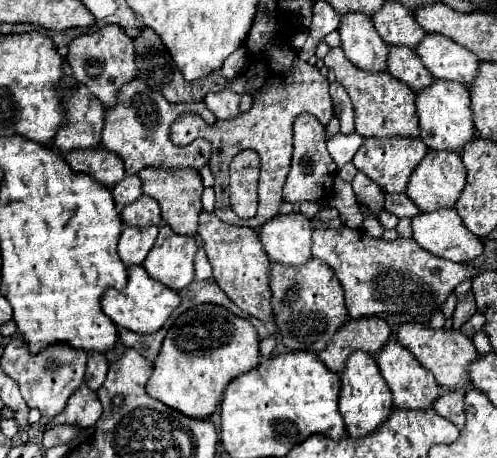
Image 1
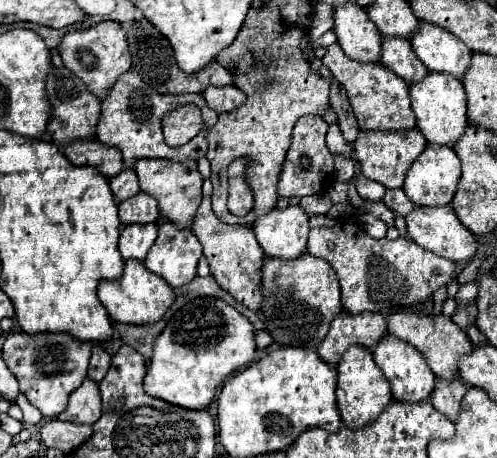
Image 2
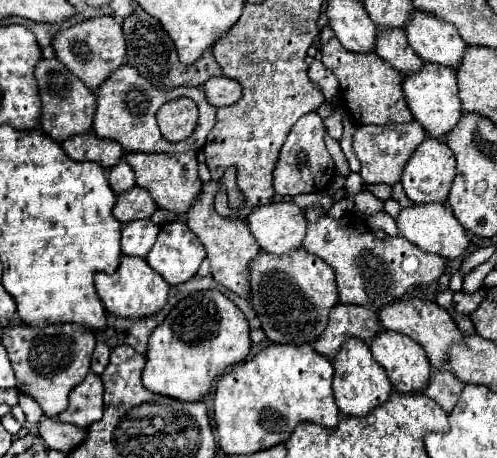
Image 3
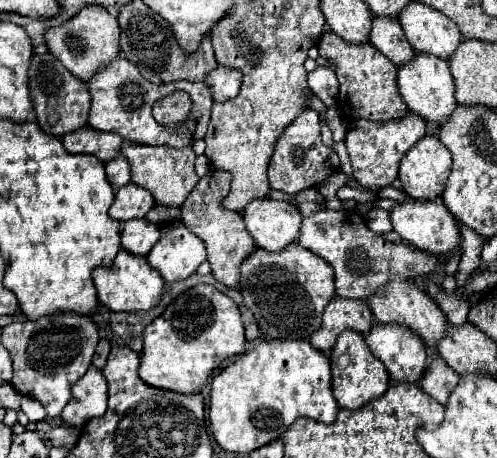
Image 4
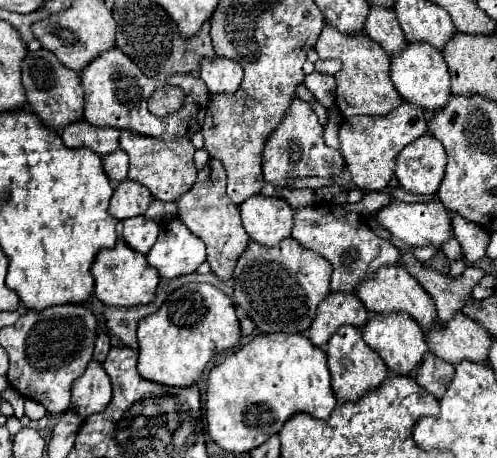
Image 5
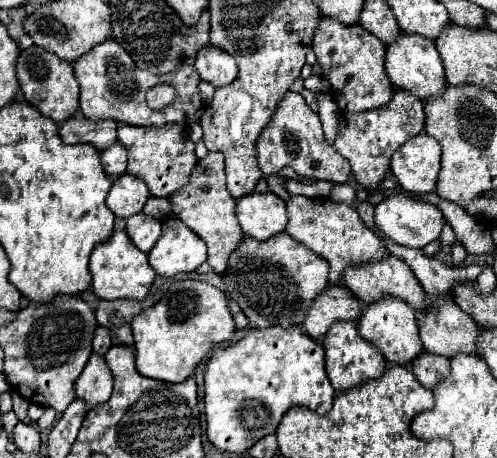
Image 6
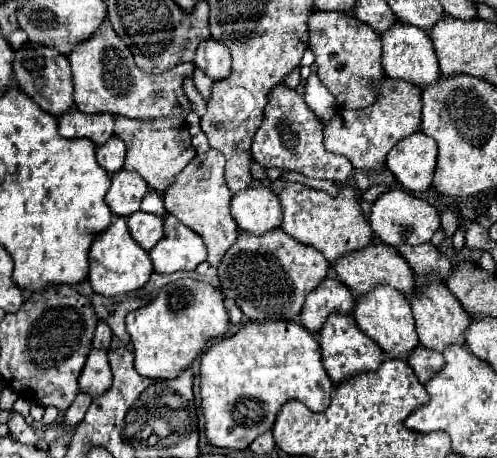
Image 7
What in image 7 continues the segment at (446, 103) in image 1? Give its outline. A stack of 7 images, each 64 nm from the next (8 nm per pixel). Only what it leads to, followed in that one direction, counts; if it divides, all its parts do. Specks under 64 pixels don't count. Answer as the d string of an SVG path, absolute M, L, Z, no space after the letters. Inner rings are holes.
M396 20L386 32L380 34L382 40L382 68L390 78L404 78L416 86L426 86L438 80L440 68L436 60L436 52L428 34L412 24Z

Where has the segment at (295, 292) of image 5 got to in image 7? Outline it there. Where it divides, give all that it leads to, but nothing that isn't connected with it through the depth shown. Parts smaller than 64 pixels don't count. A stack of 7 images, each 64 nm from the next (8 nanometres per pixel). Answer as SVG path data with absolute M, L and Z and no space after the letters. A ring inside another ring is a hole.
M274 228L262 236L240 232L216 270L222 294L236 300L248 320L260 322L266 318L296 320L304 306L304 296L326 278L328 268L330 264L320 252L316 252L316 248L294 240L280 228Z

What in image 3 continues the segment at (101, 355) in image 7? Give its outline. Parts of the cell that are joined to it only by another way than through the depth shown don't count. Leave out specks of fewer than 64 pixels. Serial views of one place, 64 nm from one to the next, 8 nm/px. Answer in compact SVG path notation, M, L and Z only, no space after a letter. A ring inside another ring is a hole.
M88 372L88 376L70 392L70 406L58 416L58 420L76 424L78 428L88 428L88 424L100 420L102 412L104 384L98 374Z

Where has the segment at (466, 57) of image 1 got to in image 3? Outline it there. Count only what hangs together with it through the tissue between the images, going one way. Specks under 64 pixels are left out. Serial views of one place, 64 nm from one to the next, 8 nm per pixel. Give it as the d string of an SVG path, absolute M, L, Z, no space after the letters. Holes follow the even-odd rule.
M412 10L408 24L404 26L408 44L426 62L444 64L456 68L462 52L468 46L454 24L436 18L424 10Z

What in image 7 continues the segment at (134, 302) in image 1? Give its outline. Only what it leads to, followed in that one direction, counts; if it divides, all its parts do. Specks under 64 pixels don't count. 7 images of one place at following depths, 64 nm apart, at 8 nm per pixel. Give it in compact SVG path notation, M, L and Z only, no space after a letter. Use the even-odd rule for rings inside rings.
M118 216L106 230L98 232L92 240L90 254L88 254L88 282L94 292L104 296L116 296L124 292L132 292L142 288L152 274L152 262L144 248L140 248L126 228L126 218Z

